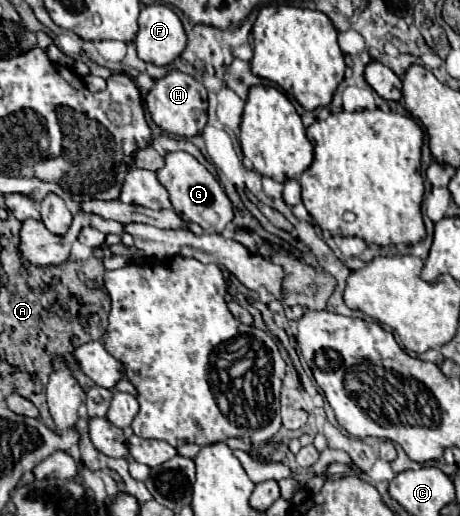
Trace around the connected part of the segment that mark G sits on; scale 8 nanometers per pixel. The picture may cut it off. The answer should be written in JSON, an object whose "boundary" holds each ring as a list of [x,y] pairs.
{"boundary":[[[185,152],[165,154],[165,168],[157,172],[157,178],[169,190],[173,208],[179,214],[183,214],[187,220],[199,224],[203,230],[213,228],[215,232],[223,232],[227,224],[233,220],[233,202],[229,200],[227,192],[223,190],[219,180],[191,154],[185,154]]]}

